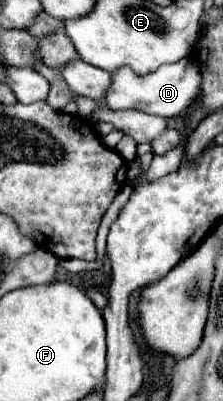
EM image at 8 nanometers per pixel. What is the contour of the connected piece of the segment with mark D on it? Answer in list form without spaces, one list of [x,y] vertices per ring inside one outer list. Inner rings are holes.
[[[188,56],[180,62],[164,64],[154,74],[146,74],[146,76],[138,76],[130,68],[116,70],[112,74],[112,86],[104,102],[108,104],[110,110],[142,110],[146,114],[172,118],[194,104],[194,100],[200,96],[200,86],[202,86],[200,66],[192,56]]]

